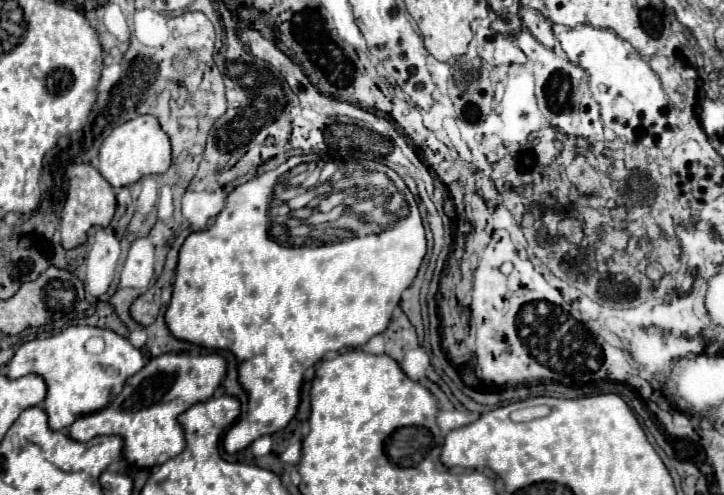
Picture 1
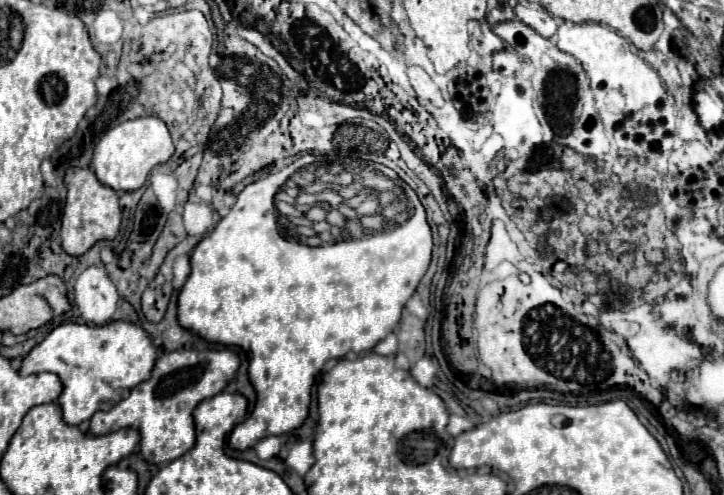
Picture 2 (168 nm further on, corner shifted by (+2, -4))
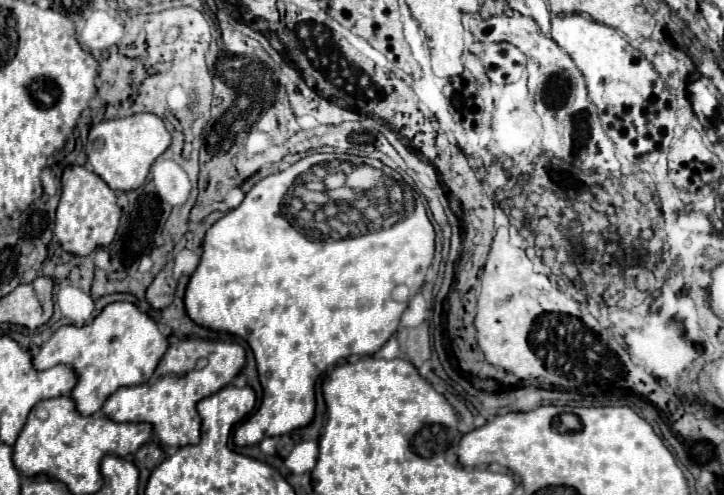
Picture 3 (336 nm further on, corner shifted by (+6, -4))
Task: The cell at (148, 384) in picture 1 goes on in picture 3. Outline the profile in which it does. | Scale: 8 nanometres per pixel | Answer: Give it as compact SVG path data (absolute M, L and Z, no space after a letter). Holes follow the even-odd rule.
M180 341L168 347L158 363L150 383L138 387L122 387L112 393L102 405L102 413L116 423L150 423L152 435L162 449L180 449L200 441L200 417L196 403L226 387L242 369L246 351L238 343L210 343L210 341Z

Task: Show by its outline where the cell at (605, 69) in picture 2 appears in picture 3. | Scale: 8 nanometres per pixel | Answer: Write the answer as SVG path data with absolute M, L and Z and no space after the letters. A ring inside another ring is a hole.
M566 15L562 17L562 49L572 57L572 61L576 63L576 67L582 71L584 79L586 79L586 87L588 87L588 95L592 99L592 103L598 109L600 121L604 131L608 133L608 137L614 141L614 145L624 151L624 155L628 155L632 161L638 161L638 153L640 151L652 151L652 147L646 147L646 141L650 137L644 137L646 133L642 133L642 125L634 125L634 117L630 117L630 109L634 109L634 101L638 101L638 97L642 97L642 89L638 89L638 85L634 85L634 77L630 77L630 73L634 73L634 69L630 69L630 57L642 57L642 61L646 61L644 57L648 57L656 69L660 69L662 77L672 77L676 75L676 61L666 55L658 43L644 43L640 45L640 53L638 49L634 49L620 31L596 23L590 17L584 15ZM596 55L608 59L608 63L596 63Z

